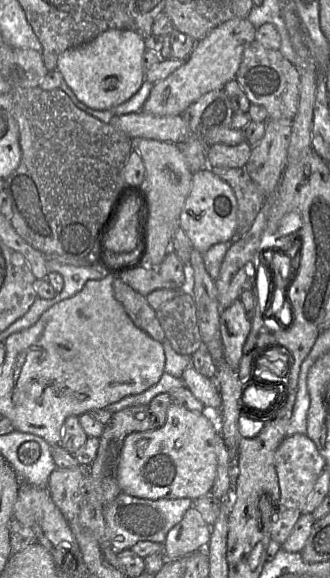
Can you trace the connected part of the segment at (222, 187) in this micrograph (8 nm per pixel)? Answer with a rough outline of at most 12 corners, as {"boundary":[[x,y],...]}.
{"boundary":[[209,168],[192,175],[180,228],[206,252],[237,237],[237,199]]}

